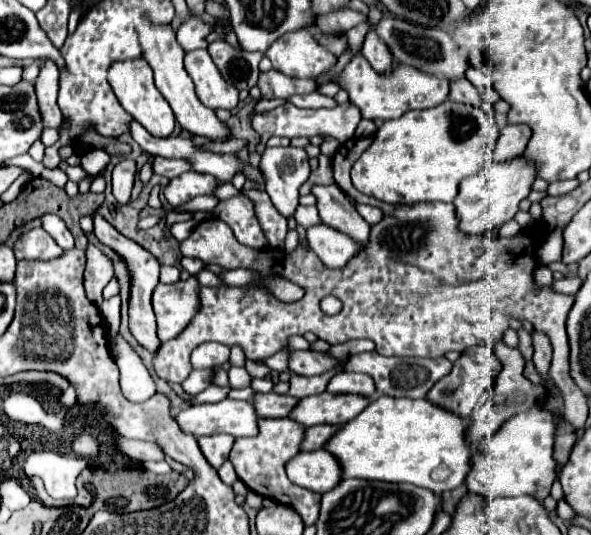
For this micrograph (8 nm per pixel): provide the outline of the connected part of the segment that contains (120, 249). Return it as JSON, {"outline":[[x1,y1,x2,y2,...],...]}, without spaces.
{"outline":[[94,215,94,235,100,243,108,245,110,249,114,249,126,263,128,273,130,273,130,301,128,301,128,323,130,323,130,331,136,337,136,341,140,345,144,345,150,353,160,345,158,335,156,335,156,319,154,319,154,311,150,305,150,297,154,287,158,285,158,273,160,273,160,265,158,261,140,245,136,245,134,241,126,239,124,235,120,235,102,215]]}

